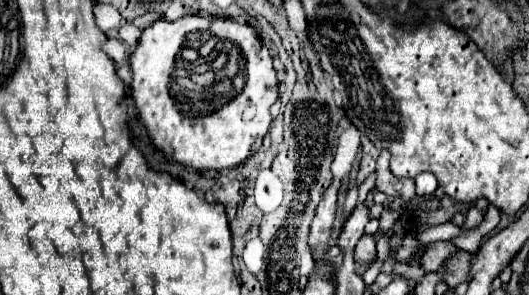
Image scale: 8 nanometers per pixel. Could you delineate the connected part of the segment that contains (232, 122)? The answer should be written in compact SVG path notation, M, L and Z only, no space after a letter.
M184 16L178 18L176 22L166 22L166 20L158 20L152 26L148 26L140 40L136 50L130 56L130 68L132 68L132 84L130 84L130 96L134 100L134 106L138 108L138 116L142 120L142 124L146 126L152 144L164 154L164 156L172 156L174 162L184 164L188 168L194 170L224 170L224 168L234 168L238 164L242 164L244 160L248 160L260 146L262 146L262 138L268 132L268 126L272 122L270 116L270 106L278 100L278 78L276 72L272 68L272 56L270 50L262 44L258 44L258 34L252 26L248 24L238 24L234 20L222 20L222 18L202 18L202 16Z

